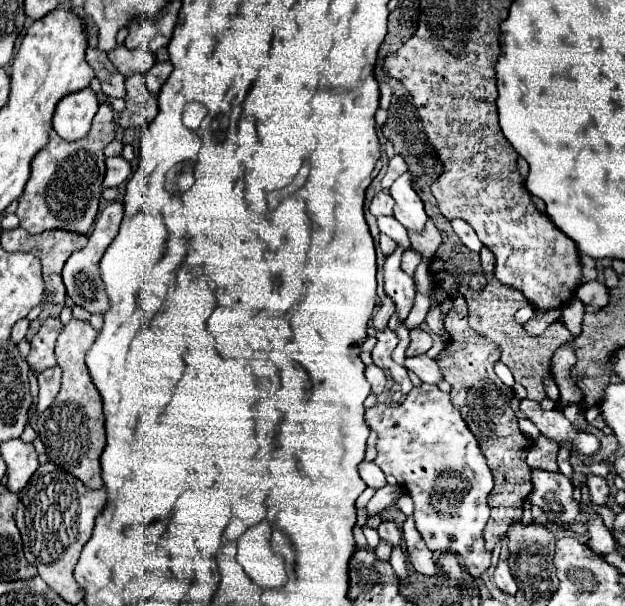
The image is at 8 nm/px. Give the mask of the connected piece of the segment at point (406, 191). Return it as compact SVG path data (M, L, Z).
M410 174L400 176L392 188L390 188L392 198L396 200L394 206L394 218L404 226L407 230L421 232L429 219L422 200L418 198L418 194L412 188L412 178Z

